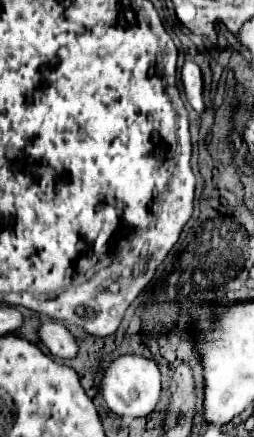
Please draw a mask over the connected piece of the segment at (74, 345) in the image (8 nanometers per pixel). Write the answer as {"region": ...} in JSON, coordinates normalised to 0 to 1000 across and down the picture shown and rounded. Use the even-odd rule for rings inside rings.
{"region":[[[189,735],[157,744],[150,767],[220,822],[291,822],[307,812],[307,780],[244,739]]]}

